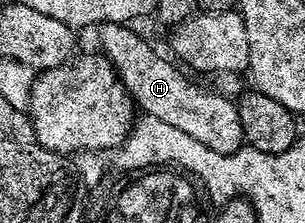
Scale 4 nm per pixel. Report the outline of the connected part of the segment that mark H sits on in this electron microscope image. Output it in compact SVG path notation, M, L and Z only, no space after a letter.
M104 22L97 33L103 45L102 53L115 67L136 107L146 117L173 124L173 128L181 128L181 132L189 132L193 140L201 140L201 144L213 148L213 152L236 154L244 149L245 137L238 105L222 92L202 90L197 83L190 82L174 61L166 62L137 31L131 29L135 28L121 22Z

